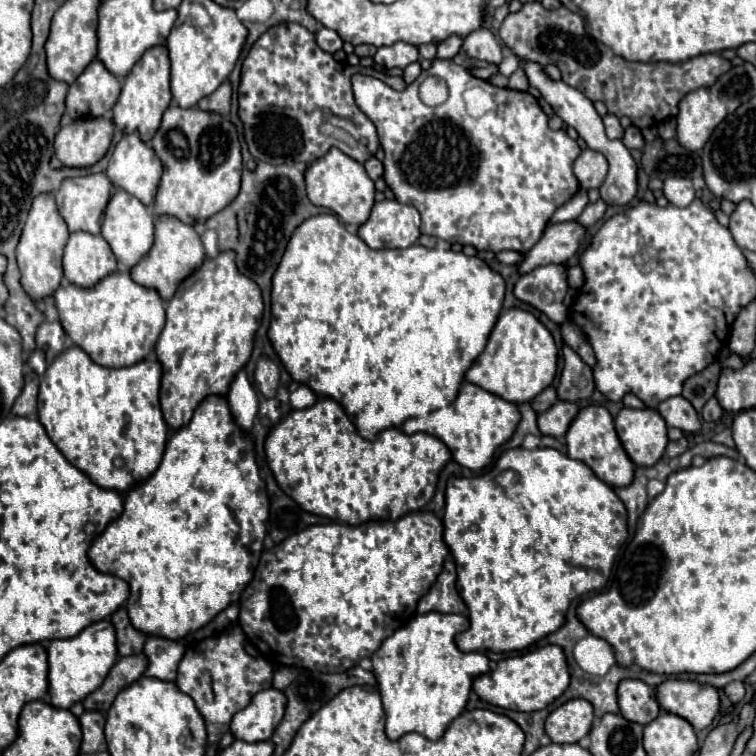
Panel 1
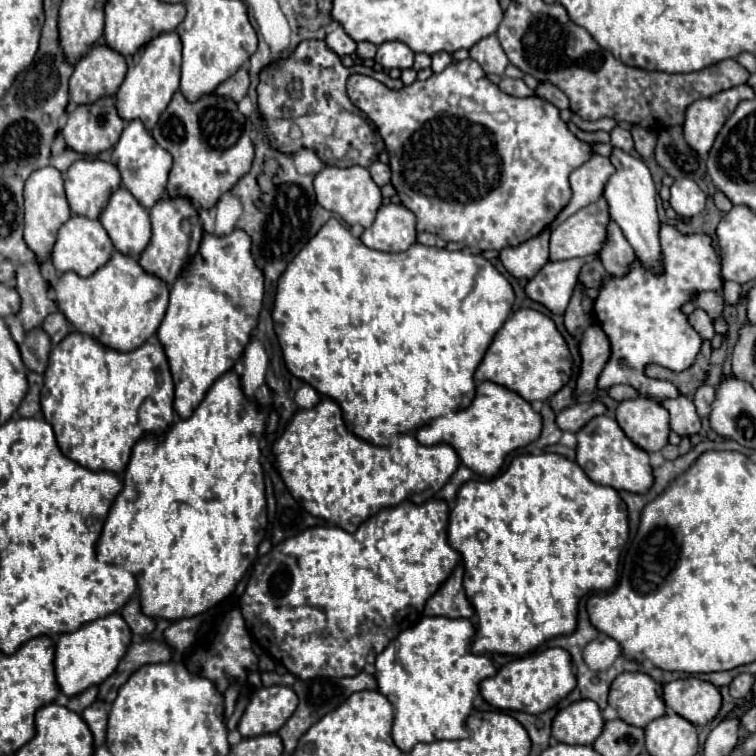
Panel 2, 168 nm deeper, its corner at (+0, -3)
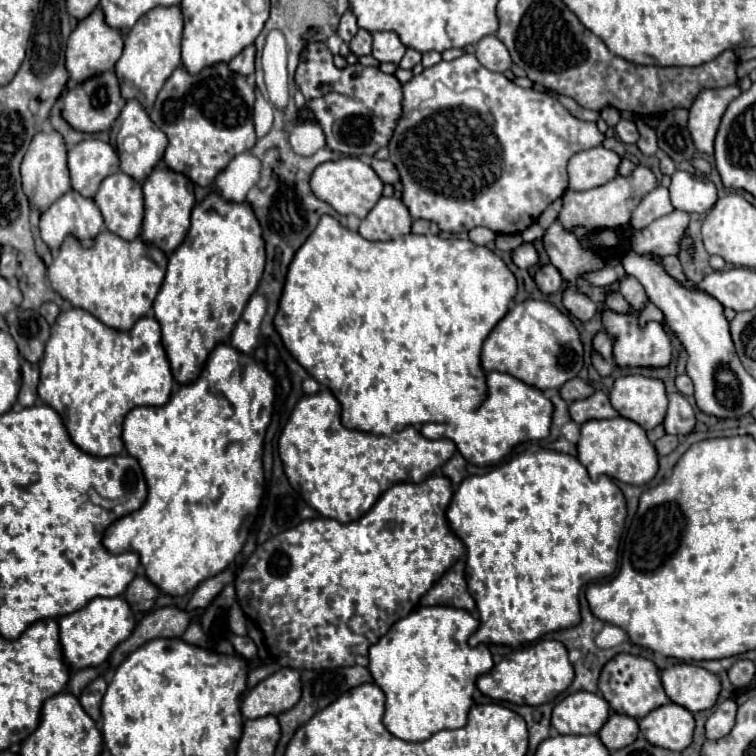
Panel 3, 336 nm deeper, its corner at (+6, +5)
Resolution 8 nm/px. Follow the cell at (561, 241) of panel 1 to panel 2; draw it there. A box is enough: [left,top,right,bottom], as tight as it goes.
[549,198,611,260]

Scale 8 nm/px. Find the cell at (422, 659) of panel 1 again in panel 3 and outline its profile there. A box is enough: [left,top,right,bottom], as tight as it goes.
[369,606,493,742]

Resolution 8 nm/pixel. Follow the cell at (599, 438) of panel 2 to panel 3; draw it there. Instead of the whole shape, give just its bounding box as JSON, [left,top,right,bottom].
[577,416,657,486]

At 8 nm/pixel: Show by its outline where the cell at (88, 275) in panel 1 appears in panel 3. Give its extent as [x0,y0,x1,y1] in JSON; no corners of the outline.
[41,190,103,254]

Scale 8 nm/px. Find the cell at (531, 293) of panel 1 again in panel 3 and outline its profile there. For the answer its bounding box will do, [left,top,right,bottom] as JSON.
[535,264,563,294]

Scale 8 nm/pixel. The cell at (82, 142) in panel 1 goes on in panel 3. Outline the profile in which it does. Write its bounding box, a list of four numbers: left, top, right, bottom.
[63,72,125,134]

